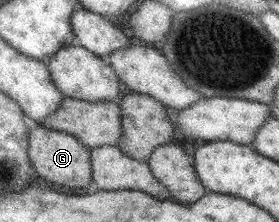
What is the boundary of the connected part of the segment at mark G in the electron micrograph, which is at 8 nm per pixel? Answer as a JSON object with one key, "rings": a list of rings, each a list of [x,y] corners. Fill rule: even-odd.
{"rings":[[[30,124],[28,131],[28,156],[36,176],[42,176],[48,182],[62,184],[68,188],[82,188],[91,180],[91,162],[89,149],[71,135],[55,132],[42,126]]]}

